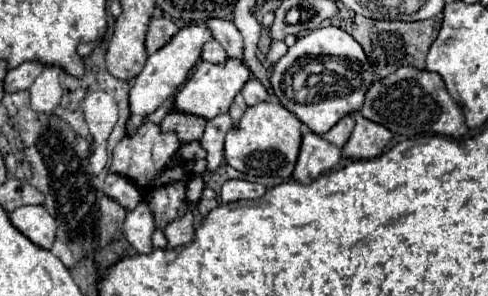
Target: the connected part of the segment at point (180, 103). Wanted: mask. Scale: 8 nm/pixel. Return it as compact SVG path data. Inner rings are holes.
M226 59L224 63L198 61L192 77L178 91L174 109L180 109L184 113L194 113L194 115L200 115L200 117L206 117L206 119L212 119L220 113L228 113L236 93L244 87L244 83L250 77L252 77L252 73L242 59Z

